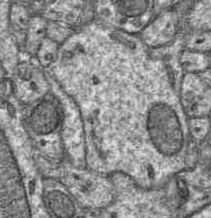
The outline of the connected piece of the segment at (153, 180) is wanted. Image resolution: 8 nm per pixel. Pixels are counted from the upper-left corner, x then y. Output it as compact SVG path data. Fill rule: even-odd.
M96 19L90 23L75 26L73 28L74 29L69 37L59 45L56 59L48 69L63 90L73 98L78 105L84 129L86 168L105 176L110 176L115 172L122 172L128 175L135 184L142 189L156 189L164 186L170 178L186 169L185 156L188 143L191 140L188 117L185 114L180 101L181 81L183 74L185 73L180 63L180 55L186 49L185 34L183 30L177 30L175 38L171 43L159 47L150 47L141 40L139 34L131 34L120 29L106 26Z

